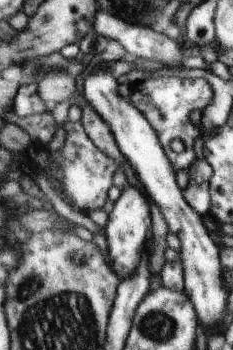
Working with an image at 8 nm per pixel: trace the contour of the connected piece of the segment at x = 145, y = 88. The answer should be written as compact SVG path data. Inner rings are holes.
M160 76L155 78L144 79L131 85L131 94L129 101L132 106L139 110L144 118L151 123L158 135L160 146L166 152L168 160L171 162L172 168L184 170L190 168L194 164L194 140L198 138L198 132L190 122L188 122L188 114L196 108L206 108L212 102L213 92L210 85L201 78L177 78L176 76ZM172 140L180 140L184 149L181 152L174 152L170 148Z

